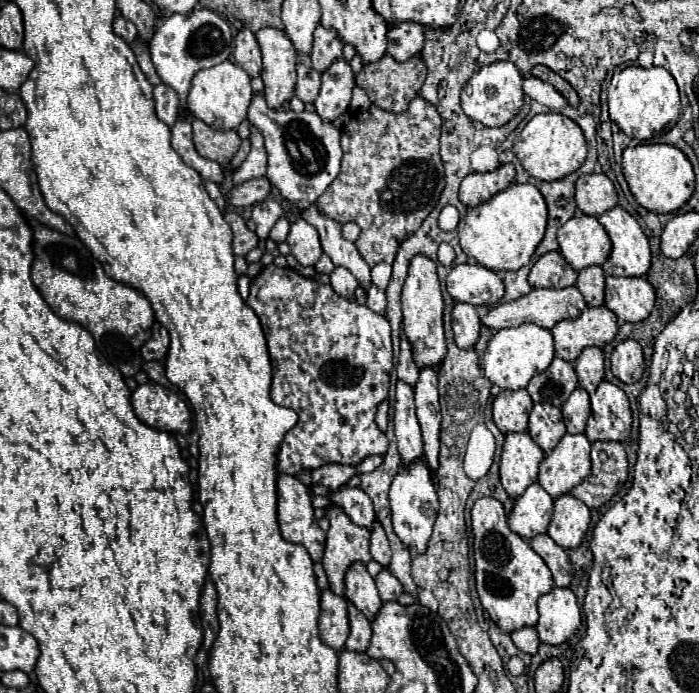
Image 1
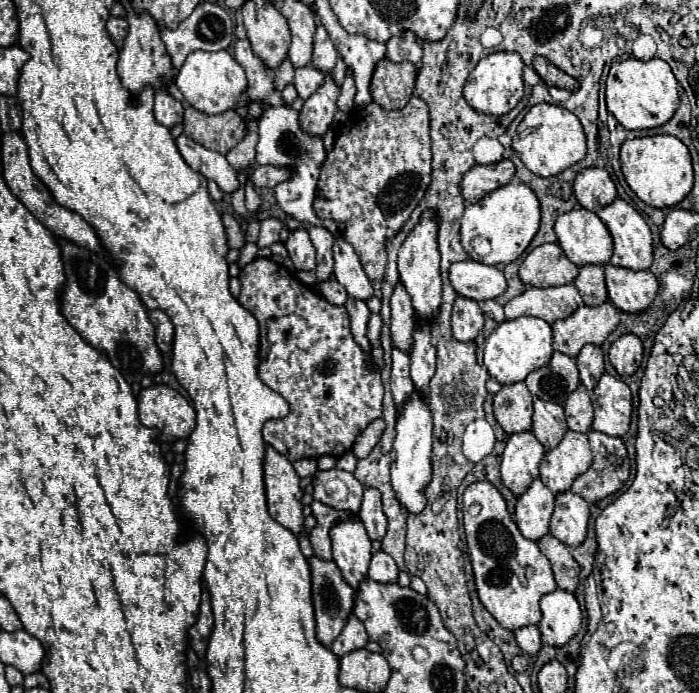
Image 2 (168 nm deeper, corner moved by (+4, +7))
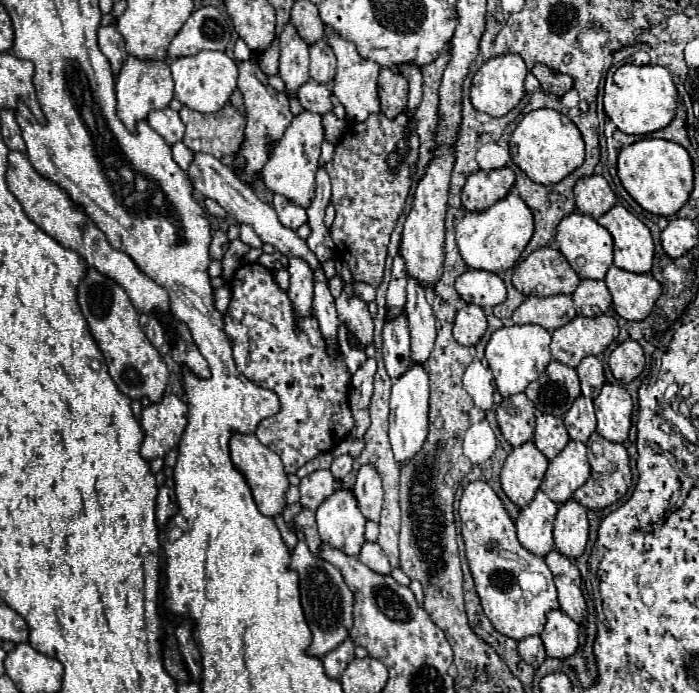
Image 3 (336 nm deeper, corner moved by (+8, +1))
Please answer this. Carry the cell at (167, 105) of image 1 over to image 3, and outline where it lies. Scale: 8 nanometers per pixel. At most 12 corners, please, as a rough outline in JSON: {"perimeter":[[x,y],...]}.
{"perimeter":[[172,108],[152,110],[148,124],[172,146],[184,124]]}

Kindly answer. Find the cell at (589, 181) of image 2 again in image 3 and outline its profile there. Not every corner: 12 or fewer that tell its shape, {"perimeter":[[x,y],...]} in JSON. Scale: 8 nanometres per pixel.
{"perimeter":[[604,176],[580,178],[574,186],[578,210],[594,220],[616,196]]}

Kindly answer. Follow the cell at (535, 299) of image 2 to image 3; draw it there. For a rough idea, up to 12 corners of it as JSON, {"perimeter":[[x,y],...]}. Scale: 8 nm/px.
{"perimeter":[[566,294],[528,296],[512,314],[514,324],[556,330],[576,316]]}

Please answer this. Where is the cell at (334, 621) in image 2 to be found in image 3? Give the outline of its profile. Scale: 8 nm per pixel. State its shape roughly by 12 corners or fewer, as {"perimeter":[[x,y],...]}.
{"perimeter":[[304,540],[290,568],[300,576],[312,630],[308,654],[322,658],[348,638],[352,592],[340,570]]}

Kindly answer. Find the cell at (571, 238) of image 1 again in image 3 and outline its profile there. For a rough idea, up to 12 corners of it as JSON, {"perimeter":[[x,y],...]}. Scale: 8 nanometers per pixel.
{"perimeter":[[572,212],[556,228],[558,250],[580,278],[602,280],[612,236]]}

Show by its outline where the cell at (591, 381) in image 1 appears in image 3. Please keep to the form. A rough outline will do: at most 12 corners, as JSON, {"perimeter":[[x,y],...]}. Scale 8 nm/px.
{"perimeter":[[586,356],[576,368],[582,396],[596,398],[604,386],[598,356]]}

